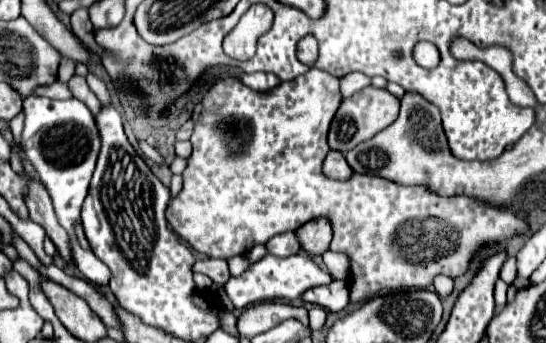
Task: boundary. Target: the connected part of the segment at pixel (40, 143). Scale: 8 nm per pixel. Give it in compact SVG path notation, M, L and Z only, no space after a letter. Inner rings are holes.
M30 96L23 100L24 131L22 131L22 147L40 173L40 179L44 181L50 199L56 207L56 215L66 227L70 239L72 239L72 255L78 271L94 285L108 285L110 283L110 269L102 263L94 253L84 251L78 245L78 239L74 235L74 221L80 219L82 203L88 193L88 185L94 173L96 157L100 151L100 135L96 129L96 121L88 107L80 99L68 99L68 101L56 101L48 97Z

